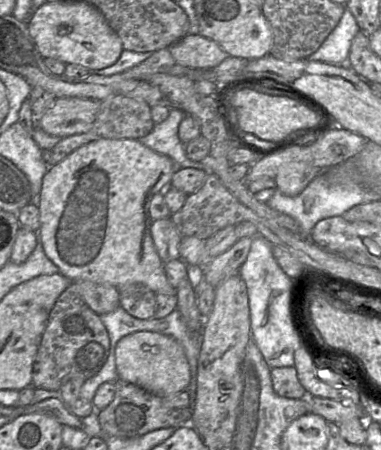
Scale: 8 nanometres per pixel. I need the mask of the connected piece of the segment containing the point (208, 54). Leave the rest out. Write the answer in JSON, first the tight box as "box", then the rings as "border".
{"box":[169,34,229,70],"border":[[[188,34],[169,49],[178,64],[196,70],[213,70],[229,57],[219,44],[201,35]]]}

